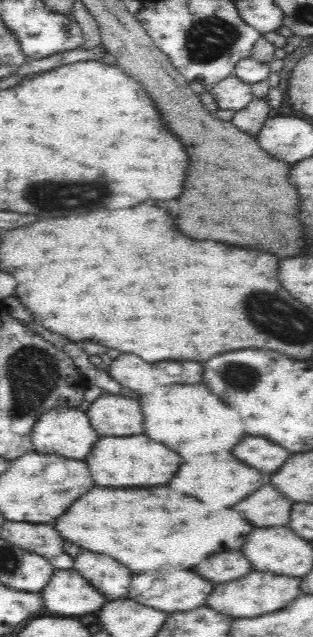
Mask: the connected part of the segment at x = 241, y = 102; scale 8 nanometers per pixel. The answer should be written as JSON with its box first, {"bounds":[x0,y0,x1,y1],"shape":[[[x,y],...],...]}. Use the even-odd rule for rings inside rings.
{"bounds":[210,74,254,112],"shape":[[[235,74],[220,80],[210,90],[219,110],[233,110],[239,112],[254,99],[251,85],[243,82]]]}

